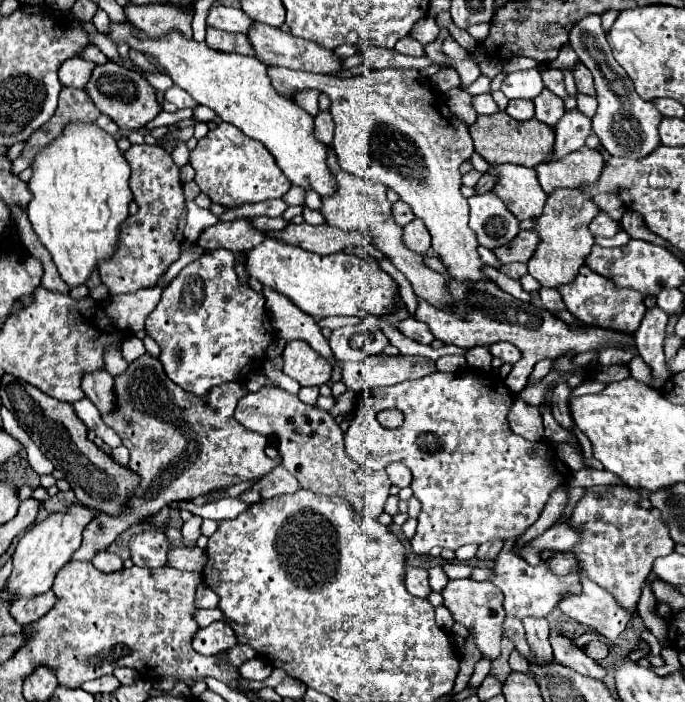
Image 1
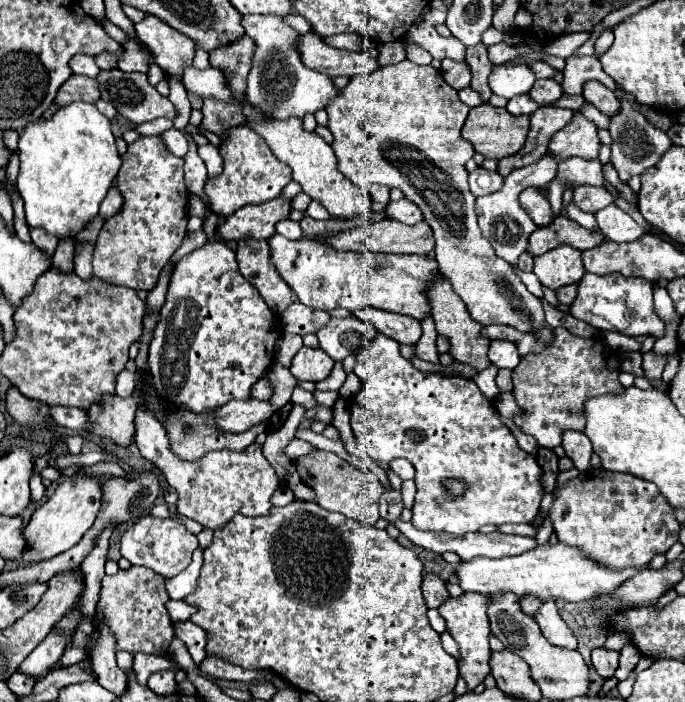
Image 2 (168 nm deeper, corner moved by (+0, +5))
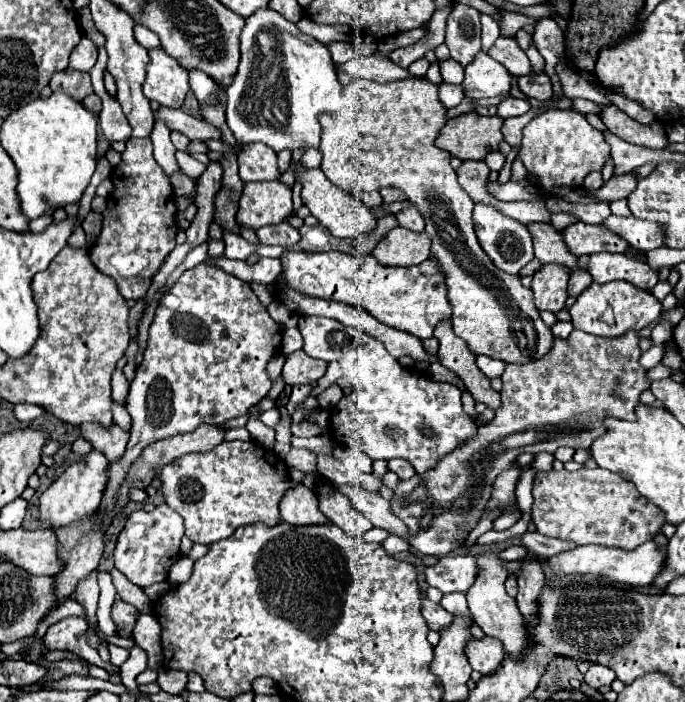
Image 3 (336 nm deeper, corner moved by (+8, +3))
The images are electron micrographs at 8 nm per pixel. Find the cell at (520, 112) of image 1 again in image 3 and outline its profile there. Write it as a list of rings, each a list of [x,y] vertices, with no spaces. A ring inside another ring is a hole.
[[[508,96],[506,100],[502,100],[498,104],[498,116],[502,120],[512,118],[512,116],[522,116],[528,110],[530,110],[530,102],[528,100],[522,100],[522,98],[514,98],[514,96]]]

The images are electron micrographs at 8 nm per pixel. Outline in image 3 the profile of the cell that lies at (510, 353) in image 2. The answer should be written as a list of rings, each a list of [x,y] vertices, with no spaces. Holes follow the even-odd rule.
[[[478,356],[476,358],[476,364],[480,368],[480,372],[486,376],[486,378],[500,378],[506,364],[502,360],[494,360],[494,358],[488,358],[488,356]]]

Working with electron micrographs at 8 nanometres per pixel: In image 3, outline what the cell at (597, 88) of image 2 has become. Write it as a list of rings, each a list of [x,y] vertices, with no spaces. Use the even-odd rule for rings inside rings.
[[[604,106],[600,118],[612,134],[616,134],[618,138],[630,144],[652,148],[652,150],[664,150],[668,146],[668,138],[662,122],[654,122],[650,126],[640,124],[632,120],[628,114],[624,114],[622,110],[618,110],[616,106]]]

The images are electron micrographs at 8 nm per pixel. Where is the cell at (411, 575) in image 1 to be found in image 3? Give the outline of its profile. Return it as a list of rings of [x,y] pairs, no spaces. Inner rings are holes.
[[[428,598],[422,600],[422,616],[426,618],[430,630],[434,630],[434,632],[440,632],[452,624],[452,616],[440,604],[430,602]]]

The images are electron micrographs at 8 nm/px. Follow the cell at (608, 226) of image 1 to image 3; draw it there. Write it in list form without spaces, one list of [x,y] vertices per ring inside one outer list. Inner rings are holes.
[[[608,216],[604,222],[606,228],[610,228],[612,232],[616,232],[618,236],[622,236],[632,248],[636,250],[644,250],[650,252],[654,248],[664,246],[664,226],[658,222],[650,222],[650,220],[640,220],[634,216],[622,218],[622,216]]]

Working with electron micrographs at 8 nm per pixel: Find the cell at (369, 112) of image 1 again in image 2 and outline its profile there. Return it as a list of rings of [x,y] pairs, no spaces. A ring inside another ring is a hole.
[[[402,60],[394,66],[380,66],[368,76],[354,76],[328,104],[328,128],[334,134],[332,148],[338,158],[338,170],[360,188],[370,184],[398,188],[422,210],[424,220],[434,230],[438,268],[470,308],[474,320],[482,326],[508,324],[522,332],[532,332],[546,324],[540,300],[526,290],[518,274],[512,272],[512,266],[494,254],[490,242],[478,228],[478,216],[474,212],[476,198],[468,188],[468,172],[464,168],[474,156],[472,144],[462,138],[462,126],[468,112],[470,108],[460,102],[458,92],[446,84],[442,74],[432,66]]]

